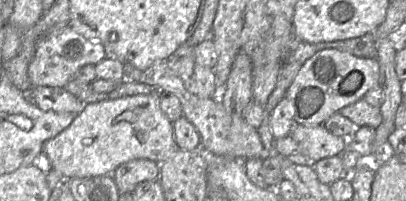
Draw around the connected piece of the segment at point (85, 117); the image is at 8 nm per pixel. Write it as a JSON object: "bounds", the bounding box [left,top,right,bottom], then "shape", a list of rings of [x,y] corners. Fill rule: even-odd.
{"bounds":[42,90,177,179],"shape":[[[155,90],[146,95],[85,104],[67,128],[45,142],[42,154],[51,168],[67,179],[112,174],[119,165],[134,159],[149,159],[161,164],[177,150],[173,124],[162,112],[159,90]]]}

